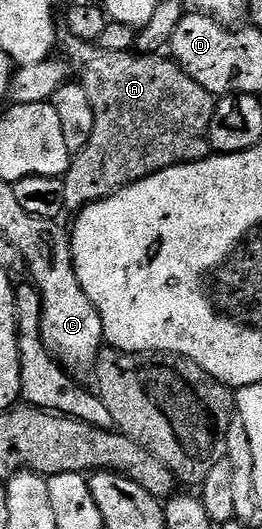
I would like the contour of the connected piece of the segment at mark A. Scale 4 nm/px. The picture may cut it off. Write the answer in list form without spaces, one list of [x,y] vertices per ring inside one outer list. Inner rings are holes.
[[[68,39],[64,45],[72,56],[71,64],[80,68],[78,81],[88,92],[94,111],[94,131],[90,131],[86,147],[71,158],[68,172],[63,176],[64,207],[68,211],[79,211],[93,201],[103,200],[125,182],[140,181],[159,169],[203,159],[210,153],[208,132],[217,103],[214,94],[167,56],[136,51],[119,53],[116,49],[99,49],[98,46],[91,41],[75,39]]]

